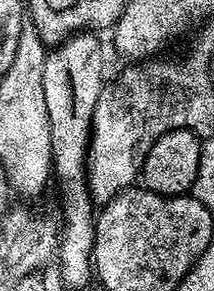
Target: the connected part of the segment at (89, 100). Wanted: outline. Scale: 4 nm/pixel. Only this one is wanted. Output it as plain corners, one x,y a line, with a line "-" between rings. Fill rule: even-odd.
93,34
70,36
64,43
52,47
45,56
43,70
43,92
46,95
48,122
51,126
51,144
54,177
60,181
58,188
61,228
69,228
69,192
81,188
85,196
85,216
95,216
95,202
88,187
87,159
95,104
98,102
103,78
100,76
101,46
-
73,72
88,72
81,90
75,86
-
81,92
81,98
77,98

